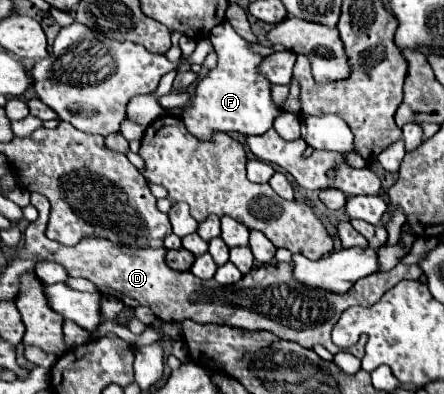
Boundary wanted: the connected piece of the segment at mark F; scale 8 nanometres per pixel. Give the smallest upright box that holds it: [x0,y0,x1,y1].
[181,21,279,139]

